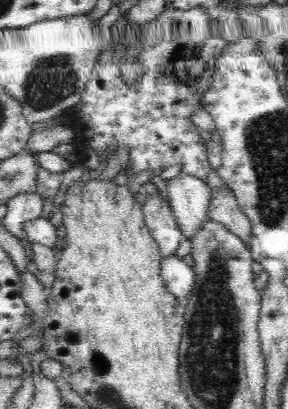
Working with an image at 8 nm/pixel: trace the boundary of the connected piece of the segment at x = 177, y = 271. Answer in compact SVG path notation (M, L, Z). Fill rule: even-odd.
M175 255L161 259L161 275L164 279L166 290L176 298L186 302L186 297L194 285L194 271L183 260Z

